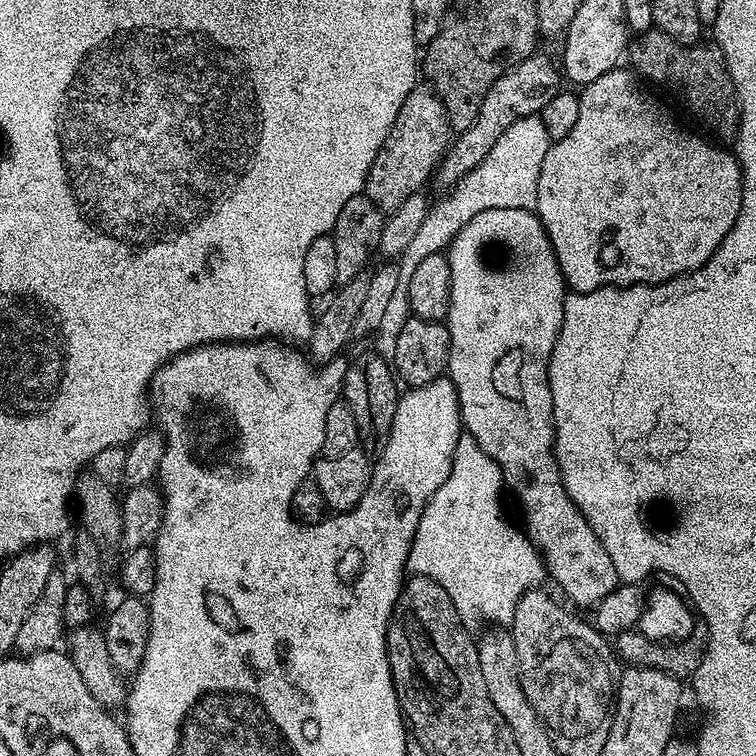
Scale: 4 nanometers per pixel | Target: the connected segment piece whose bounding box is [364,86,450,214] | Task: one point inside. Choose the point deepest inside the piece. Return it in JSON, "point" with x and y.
{"point":[420,136]}

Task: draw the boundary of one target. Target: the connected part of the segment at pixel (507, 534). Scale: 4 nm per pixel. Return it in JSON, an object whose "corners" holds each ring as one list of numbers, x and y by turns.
{"corners":[[461,431,458,446,454,450,450,478,438,486,438,490,425,506,424,513,414,534,412,549,408,552,408,568,415,575,429,576,454,602,456,613,465,625,473,626,480,620,493,620,496,626,504,626,504,616,512,616,522,598,522,594,537,587,540,579,545,579,546,569,543,559,532,541,519,527,508,521,504,513,504,504,500,501,500,492,504,488,504,476,500,468,488,457,486,450,474,442,469,432]]}

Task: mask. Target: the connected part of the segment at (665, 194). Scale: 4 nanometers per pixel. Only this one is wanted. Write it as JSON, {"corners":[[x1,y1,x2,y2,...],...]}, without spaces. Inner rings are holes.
{"corners":[[624,66,612,68,606,74,602,74,602,78,594,78,594,82,583,85,578,92,580,101,576,124,571,128,570,134,566,134,566,138,549,143,546,158,542,158,542,174,538,174,538,198,534,211,540,217,544,233,552,243,552,253,556,255,564,283,572,292,593,292,599,288,628,288,632,284,665,284,667,280,676,280,679,276,687,276,689,272,697,272,712,257,714,250,718,250,726,234,730,234,742,210,744,173,740,170,739,159,729,149,729,153,724,148,716,149,714,145,707,144,702,137,695,136,690,129,683,128,647,90,649,91]]}

